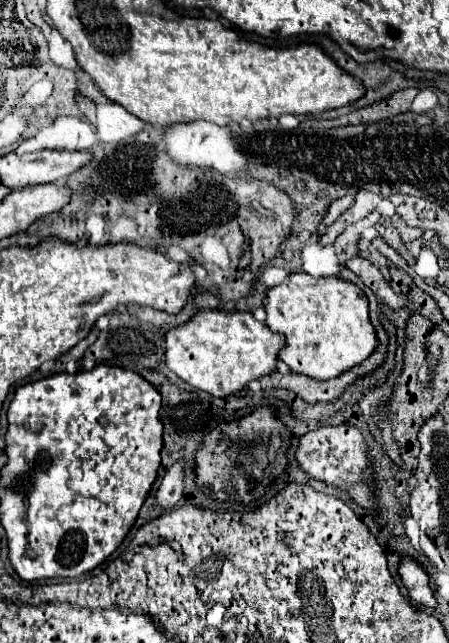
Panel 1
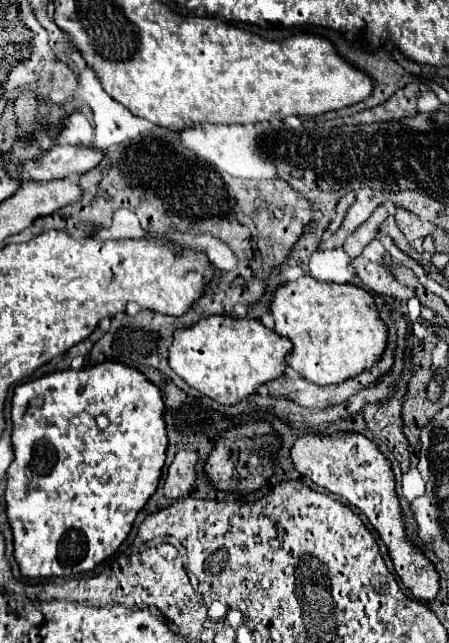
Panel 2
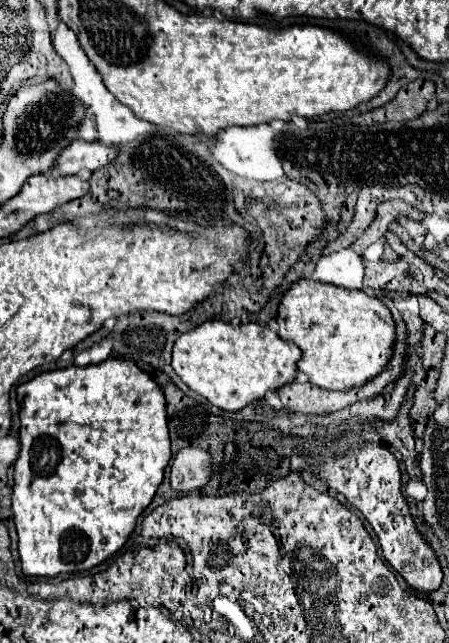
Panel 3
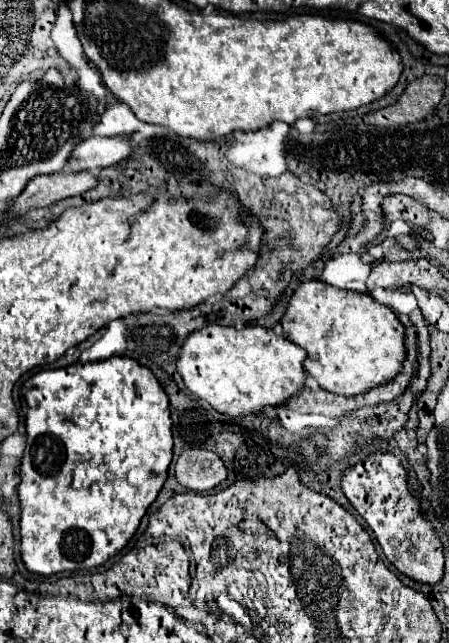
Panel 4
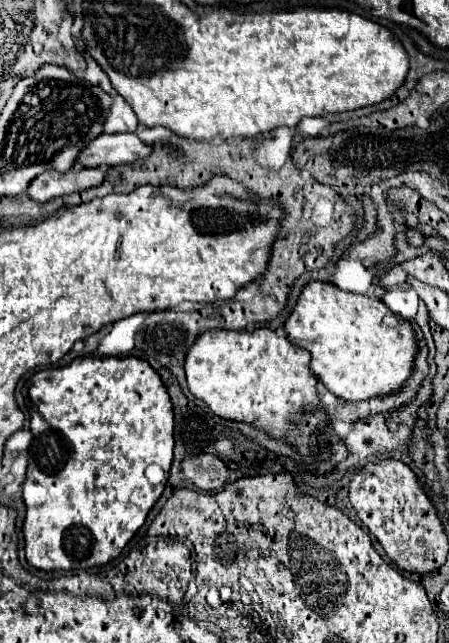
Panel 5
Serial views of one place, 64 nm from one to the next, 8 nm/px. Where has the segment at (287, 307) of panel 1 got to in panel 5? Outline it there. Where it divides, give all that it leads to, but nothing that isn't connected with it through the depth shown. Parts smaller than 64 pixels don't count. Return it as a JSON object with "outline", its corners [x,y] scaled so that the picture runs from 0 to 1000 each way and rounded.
{"outline":[[[686,439],[673,448],[650,488],[633,501],[633,513],[637,513],[637,526],[650,535],[695,551],[690,572],[695,582],[708,585],[713,597],[722,597],[753,619],[793,625],[793,622],[820,622],[837,613],[869,613],[886,607],[913,585],[922,554],[927,554],[927,526],[918,507],[895,495],[886,495],[882,507],[869,507],[860,501],[864,491],[873,491],[869,479],[842,463],[766,454],[735,439]]]}

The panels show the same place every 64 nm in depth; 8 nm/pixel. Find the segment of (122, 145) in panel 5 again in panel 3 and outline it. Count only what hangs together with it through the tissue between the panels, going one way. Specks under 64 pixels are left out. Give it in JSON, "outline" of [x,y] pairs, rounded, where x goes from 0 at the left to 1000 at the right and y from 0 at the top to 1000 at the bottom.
{"outline":[[[165,221],[134,236],[120,271],[125,274],[192,274],[214,261],[236,258],[258,246],[258,230],[232,227],[223,221]]]}

